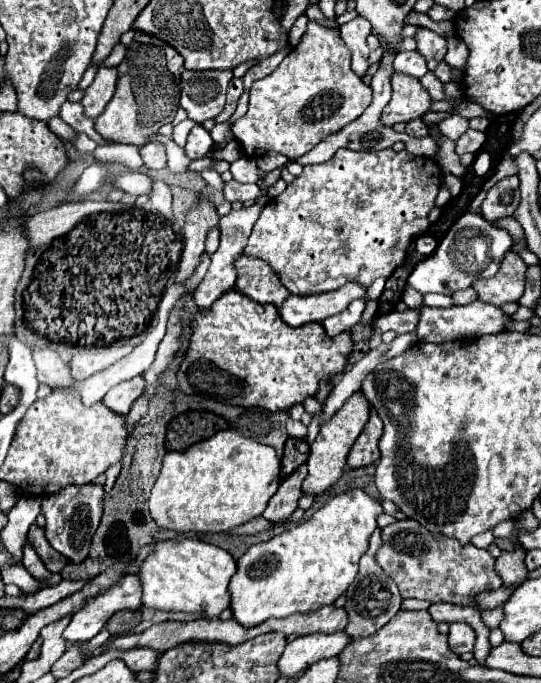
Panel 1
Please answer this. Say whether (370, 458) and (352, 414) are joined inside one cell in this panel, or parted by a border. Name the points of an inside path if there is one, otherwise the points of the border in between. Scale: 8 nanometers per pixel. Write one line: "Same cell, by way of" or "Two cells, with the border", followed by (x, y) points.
Two cells, with the border (347, 467), (348, 454), (354, 442), (362, 433), (366, 422), (368, 422), (371, 407)

